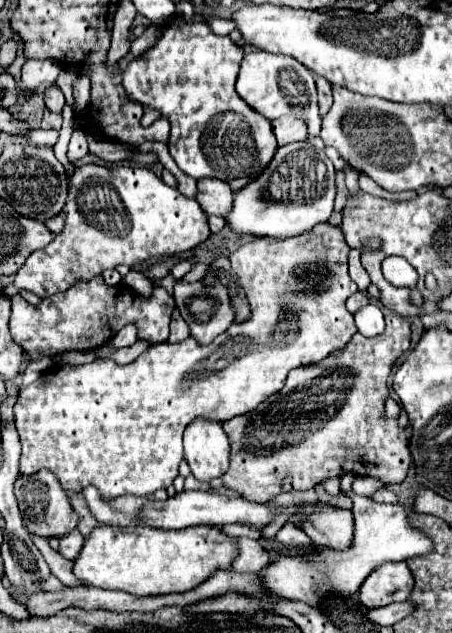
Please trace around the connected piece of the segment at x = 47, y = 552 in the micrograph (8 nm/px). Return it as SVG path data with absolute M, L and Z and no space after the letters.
M32 535L32 539L34 539L34 545L40 549L40 553L44 555L44 559L46 559L46 563L48 563L48 567L50 567L50 571L52 571L54 577L58 577L66 587L80 587L80 585L84 585L82 581L78 581L74 577L74 573L72 573L72 561L64 559L60 553L56 553L48 545L48 539L40 539L40 537L34 537L34 535Z

